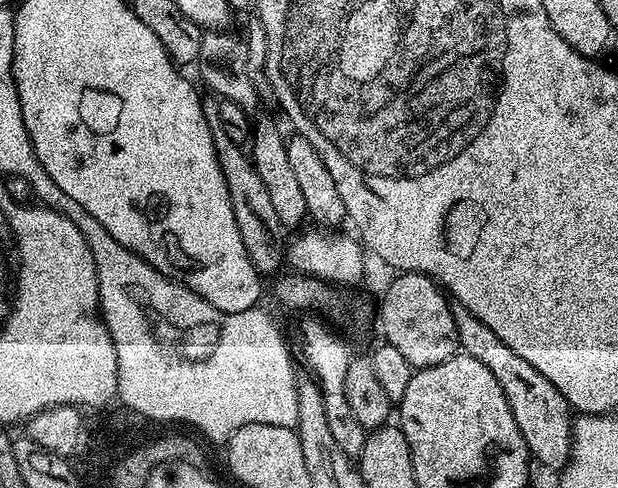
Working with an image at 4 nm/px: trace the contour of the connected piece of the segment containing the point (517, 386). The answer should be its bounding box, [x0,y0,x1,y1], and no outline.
[454,307,573,470]

